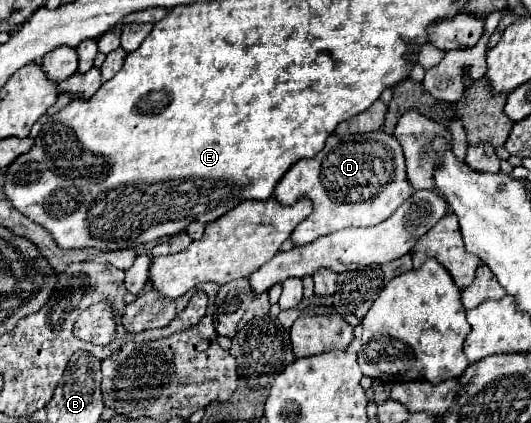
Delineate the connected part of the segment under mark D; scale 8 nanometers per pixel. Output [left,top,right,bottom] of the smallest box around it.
[273,130,413,246]

